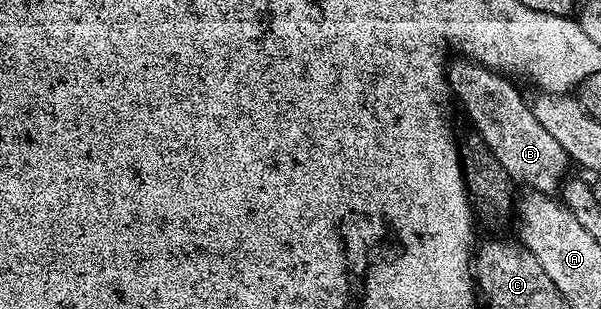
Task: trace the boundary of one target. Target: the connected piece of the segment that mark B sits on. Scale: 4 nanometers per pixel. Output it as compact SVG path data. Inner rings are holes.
M459 60L451 63L446 77L451 93L456 94L458 101L464 105L470 121L476 125L475 133L488 145L488 150L506 168L513 183L520 182L529 191L555 195L565 181L570 159L568 153L534 120L531 105L516 91L515 81L505 75L489 70L487 66L479 65L471 60Z

